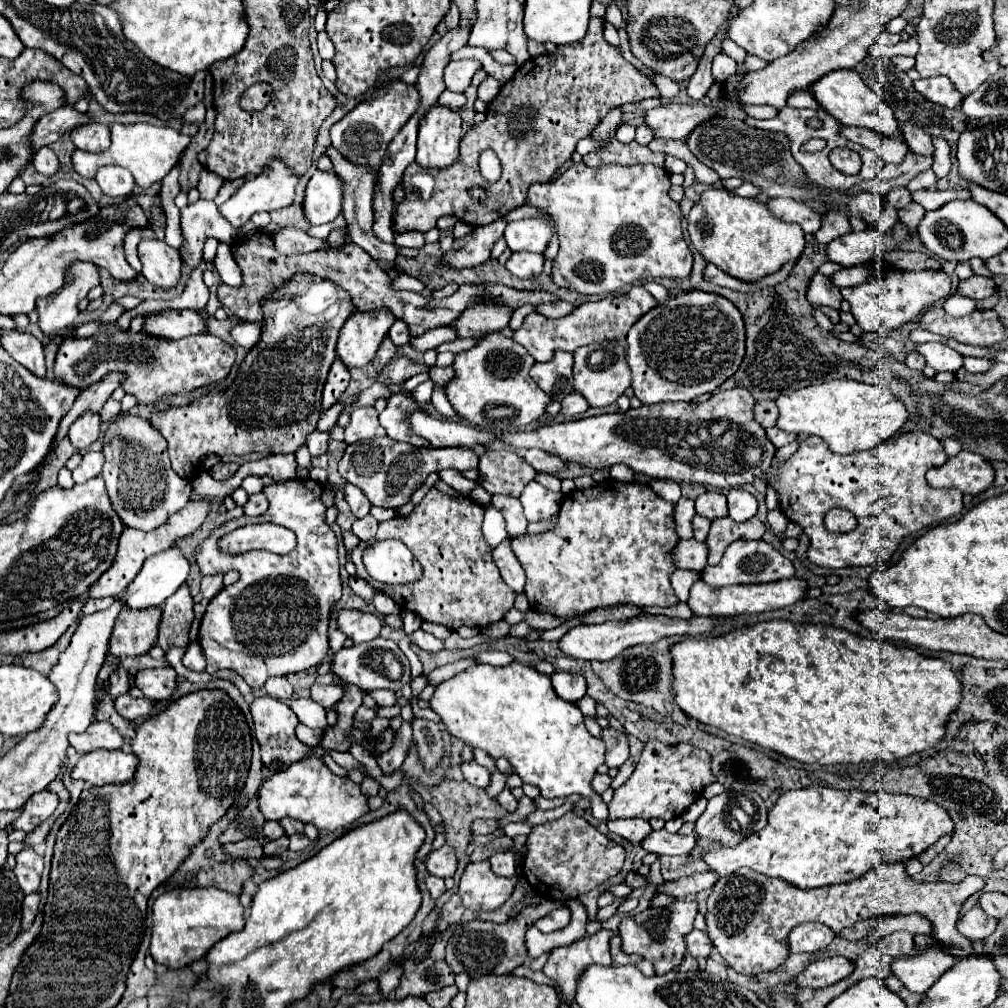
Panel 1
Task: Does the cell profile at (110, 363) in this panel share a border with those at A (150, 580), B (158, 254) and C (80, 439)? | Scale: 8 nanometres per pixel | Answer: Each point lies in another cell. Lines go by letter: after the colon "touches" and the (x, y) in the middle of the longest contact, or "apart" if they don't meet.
A: apart
B: apart
C: apart

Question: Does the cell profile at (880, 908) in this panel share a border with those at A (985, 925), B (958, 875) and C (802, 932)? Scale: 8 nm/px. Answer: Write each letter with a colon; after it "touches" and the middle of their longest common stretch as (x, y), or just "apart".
A: touches (962, 933)
B: touches (951, 882)
C: touches (808, 922)

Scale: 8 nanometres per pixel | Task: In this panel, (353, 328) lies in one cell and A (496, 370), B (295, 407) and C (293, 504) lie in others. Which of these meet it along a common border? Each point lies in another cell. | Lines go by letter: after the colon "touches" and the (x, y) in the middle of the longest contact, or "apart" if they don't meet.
A: apart
B: touches (339, 332)
C: apart

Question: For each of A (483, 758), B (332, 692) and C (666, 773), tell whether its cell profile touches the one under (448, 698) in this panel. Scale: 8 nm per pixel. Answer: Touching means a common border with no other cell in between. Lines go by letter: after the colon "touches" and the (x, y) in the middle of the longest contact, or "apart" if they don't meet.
A: touches (485, 751)
B: apart
C: touches (607, 812)

